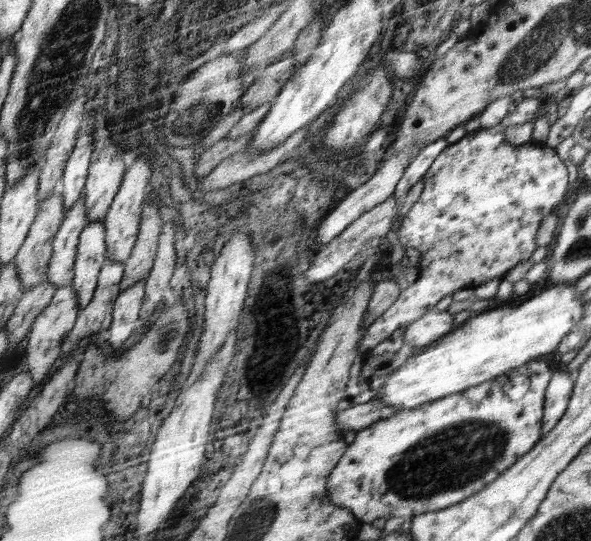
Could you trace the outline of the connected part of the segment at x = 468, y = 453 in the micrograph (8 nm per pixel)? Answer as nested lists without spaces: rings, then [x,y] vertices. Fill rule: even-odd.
[[[533,359],[487,383],[435,400],[423,407],[394,412],[389,418],[358,430],[344,458],[340,459],[329,475],[330,501],[338,507],[348,508],[363,523],[371,524],[377,518],[408,518],[440,511],[483,491],[543,438],[544,404],[552,371],[545,361]],[[515,382],[529,384],[529,389],[519,400],[511,400],[507,394],[507,386],[513,386]]]

